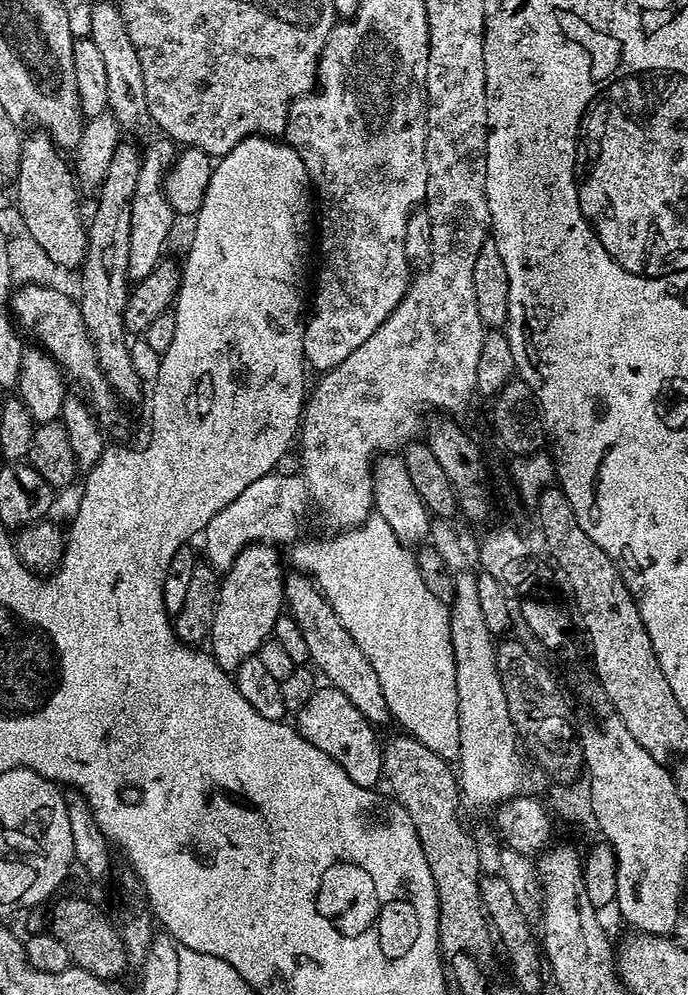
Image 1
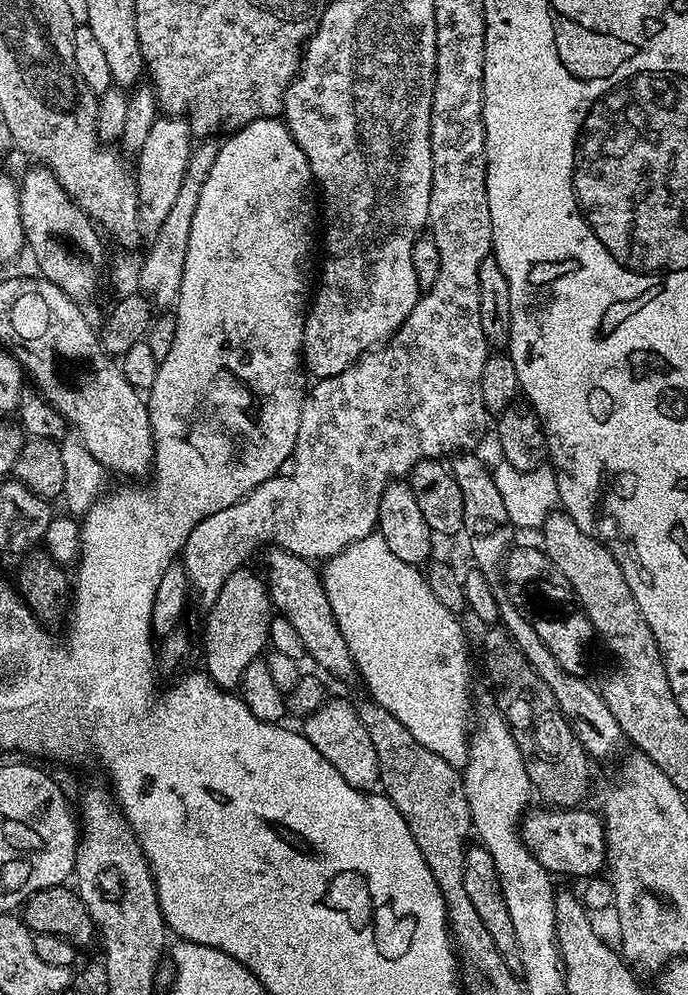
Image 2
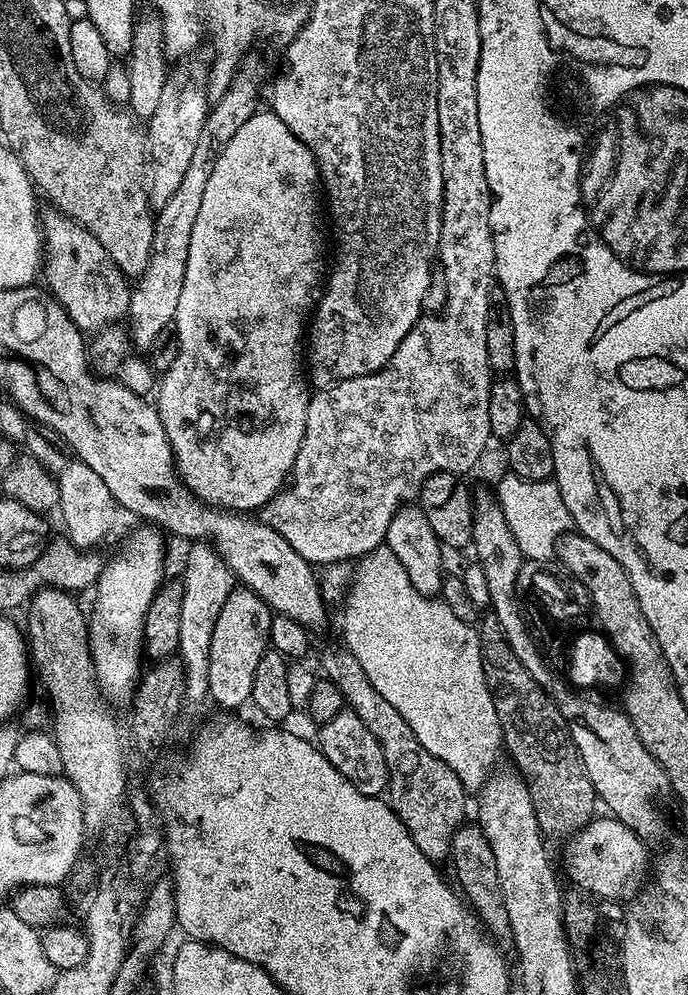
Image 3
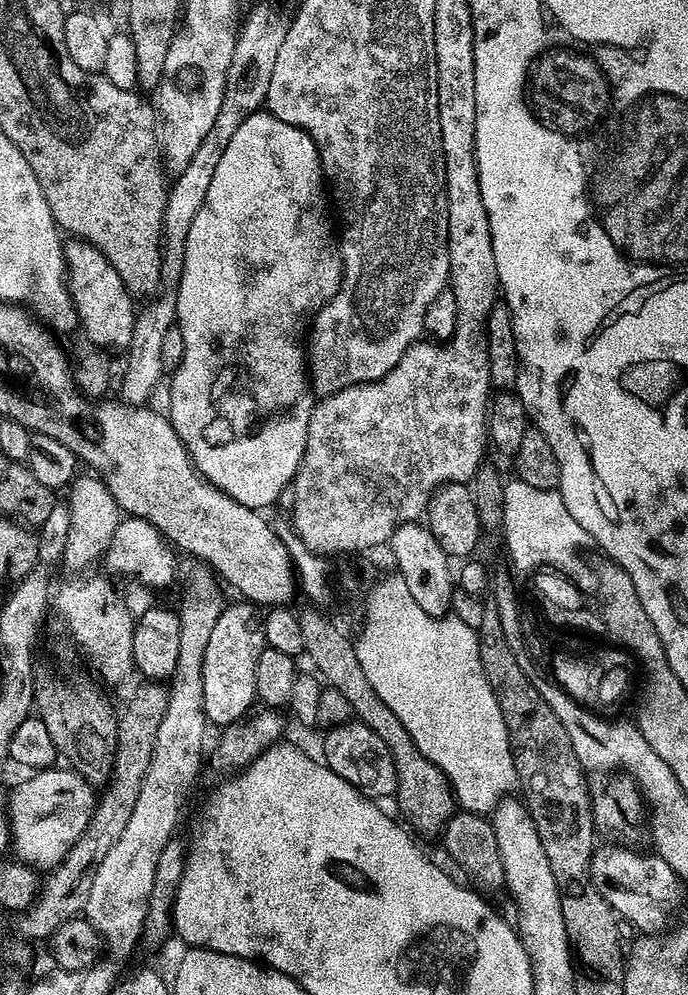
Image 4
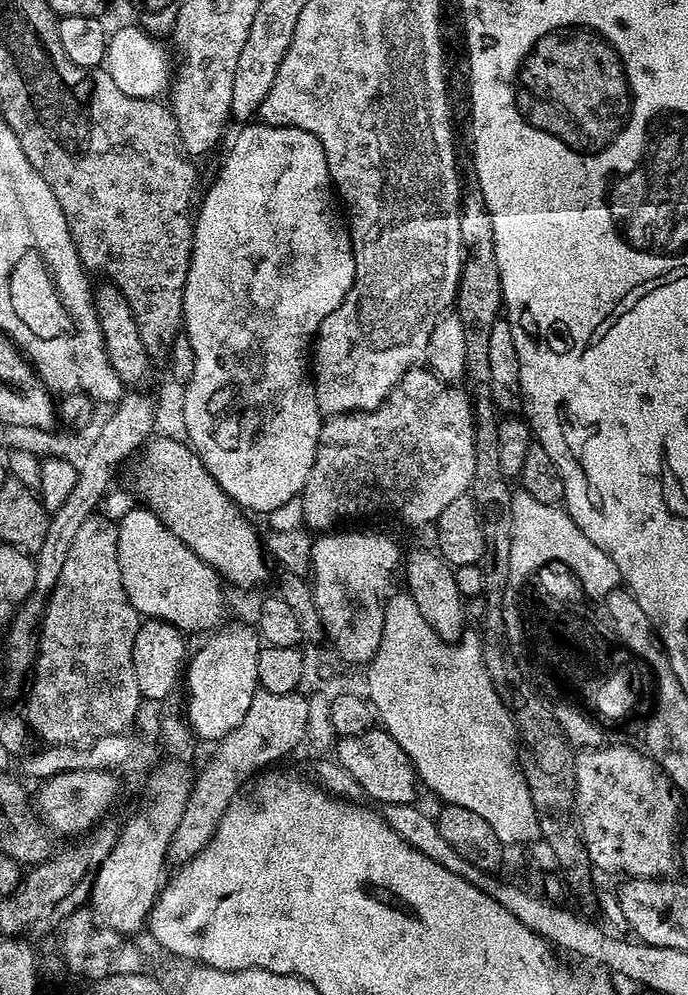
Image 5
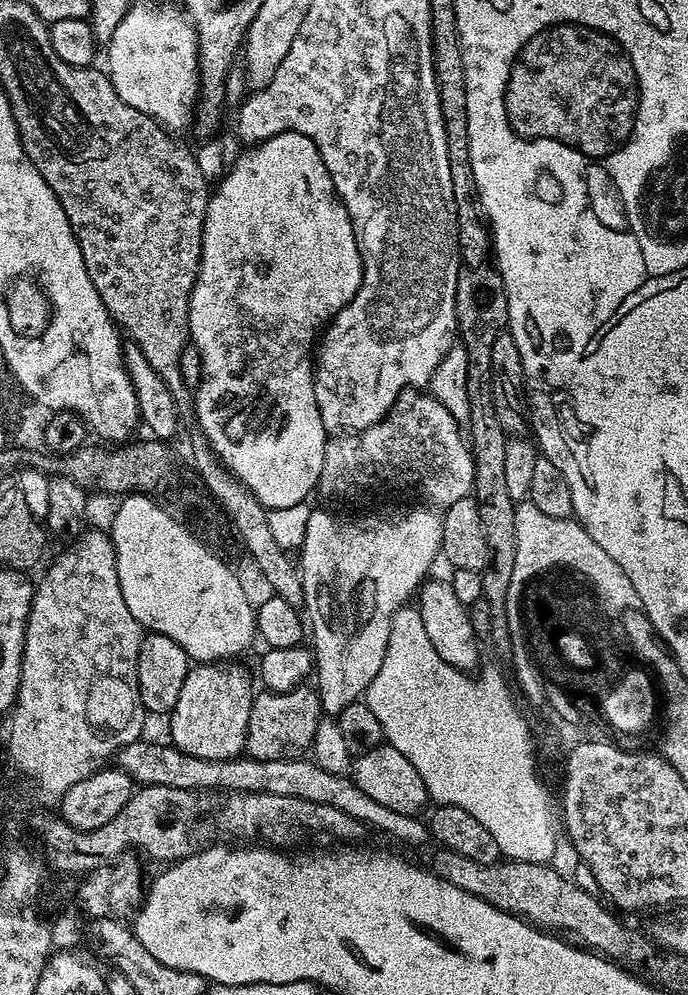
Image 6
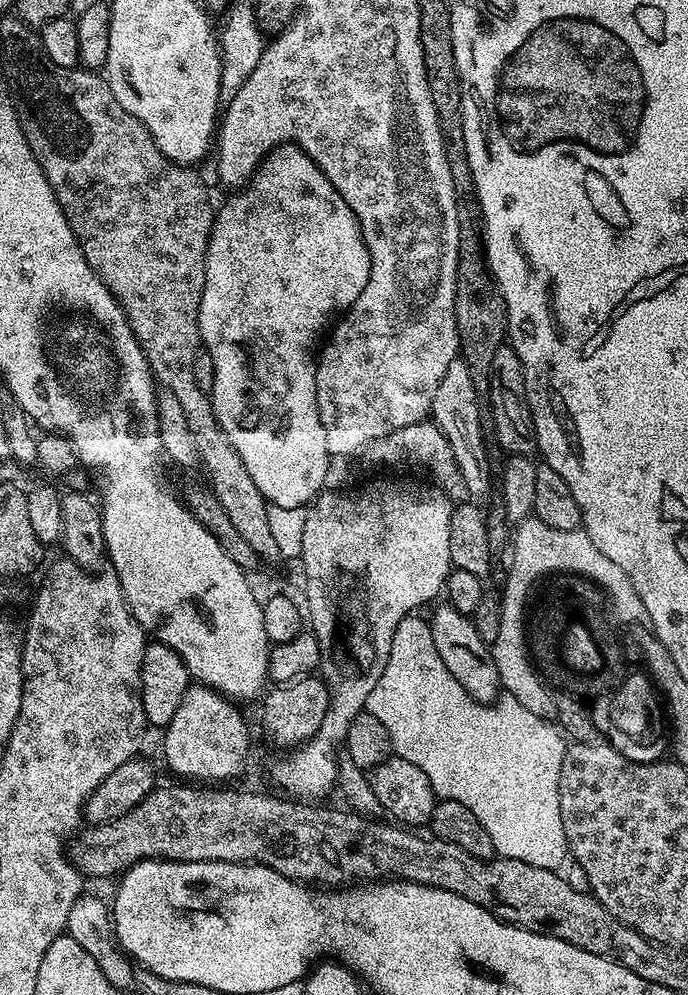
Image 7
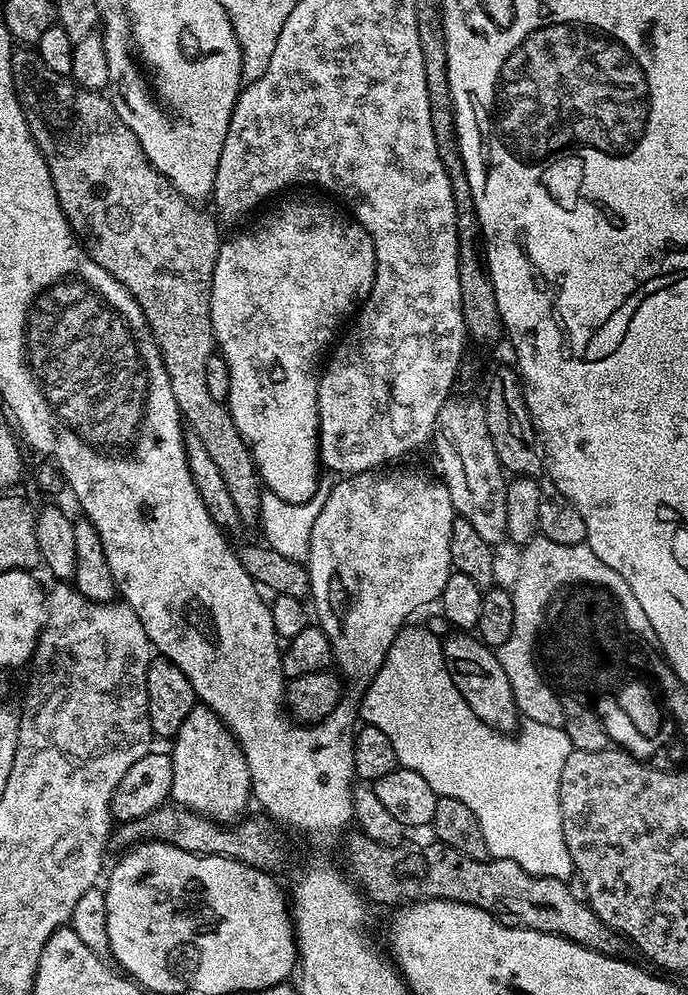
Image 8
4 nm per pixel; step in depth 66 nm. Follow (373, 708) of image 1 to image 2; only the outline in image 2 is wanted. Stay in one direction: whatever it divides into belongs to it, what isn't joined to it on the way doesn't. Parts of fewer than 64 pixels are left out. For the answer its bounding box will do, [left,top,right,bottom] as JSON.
[264,546,357,680]

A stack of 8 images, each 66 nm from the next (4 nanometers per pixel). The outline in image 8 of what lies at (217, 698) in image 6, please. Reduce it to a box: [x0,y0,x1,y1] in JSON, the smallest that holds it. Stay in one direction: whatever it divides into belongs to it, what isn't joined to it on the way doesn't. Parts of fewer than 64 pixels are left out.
[171,706,253,823]

